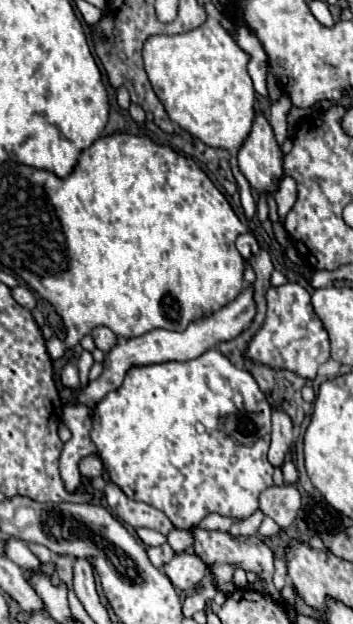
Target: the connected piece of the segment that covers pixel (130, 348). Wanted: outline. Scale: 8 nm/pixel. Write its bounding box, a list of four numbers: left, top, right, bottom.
[77,284,255,406]

